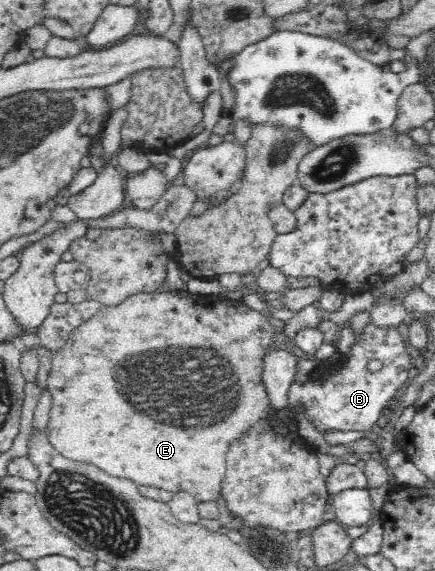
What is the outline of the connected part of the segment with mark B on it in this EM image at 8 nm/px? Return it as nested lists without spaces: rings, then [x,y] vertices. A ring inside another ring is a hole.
[[[370,320],[362,332],[354,337],[354,344],[346,356],[342,355],[340,360],[332,362],[320,361],[305,381],[292,378],[285,396],[288,406],[302,410],[306,420],[321,435],[332,430],[370,431],[382,416],[382,410],[399,395],[410,378],[412,358],[406,341],[404,328],[382,326]],[[371,359],[380,361],[382,367],[374,372],[368,370],[367,364]]]

